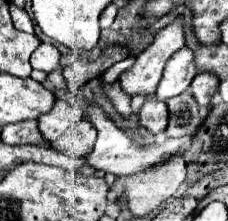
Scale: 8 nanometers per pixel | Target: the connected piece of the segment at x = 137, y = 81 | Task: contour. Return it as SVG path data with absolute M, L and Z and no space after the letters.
M170 25L160 33L156 33L154 43L148 49L144 49L136 57L134 65L118 77L122 89L130 97L138 93L154 95L166 61L182 47L184 47L184 31L180 25Z

